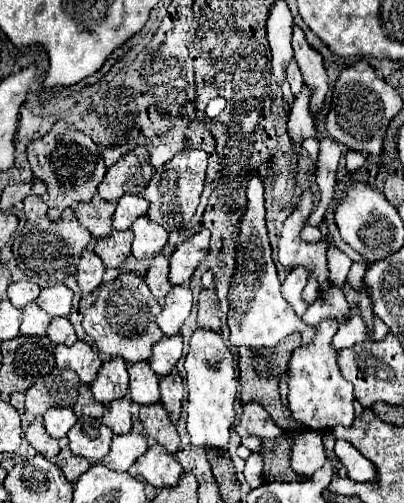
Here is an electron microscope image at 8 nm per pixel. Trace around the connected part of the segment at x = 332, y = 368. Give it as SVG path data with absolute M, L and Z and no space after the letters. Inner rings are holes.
M325 319L319 323L317 333L311 343L301 343L291 353L289 365L287 365L287 377L289 377L289 409L297 421L301 421L307 429L315 431L329 431L335 425L353 423L355 411L353 411L353 385L341 375L339 363L337 363L337 351L331 345L331 337L335 335L339 323L333 319Z

